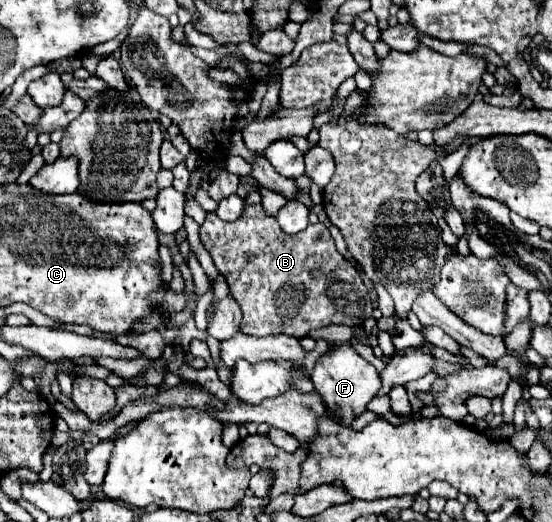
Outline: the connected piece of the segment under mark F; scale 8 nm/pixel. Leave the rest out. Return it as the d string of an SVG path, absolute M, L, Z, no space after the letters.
M349 342L335 346L335 352L331 352L331 356L321 356L317 360L315 370L311 374L311 382L313 382L315 390L317 390L317 394L321 396L321 400L325 402L327 410L333 414L333 418L341 426L351 426L351 422L367 410L367 404L381 390L379 372L375 370L375 366L371 362L361 358L351 348Z

